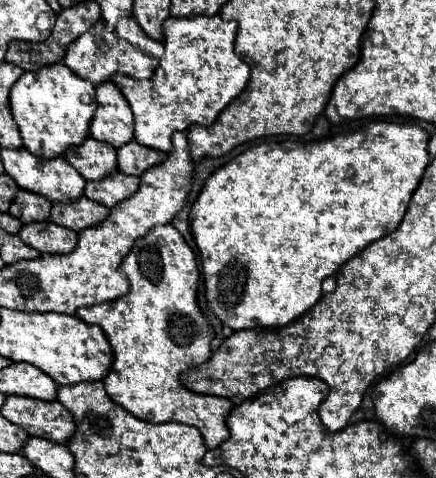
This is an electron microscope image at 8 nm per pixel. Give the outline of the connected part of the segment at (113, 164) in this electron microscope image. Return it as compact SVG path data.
M86 138L82 146L68 150L66 160L80 172L84 180L96 182L96 178L106 178L118 170L116 150L110 144Z

